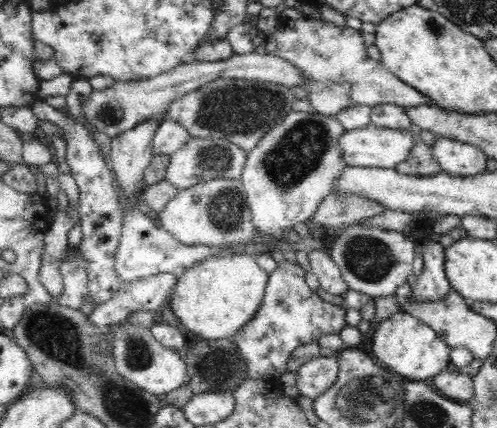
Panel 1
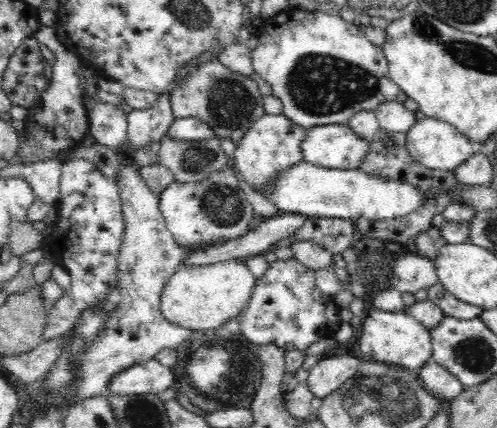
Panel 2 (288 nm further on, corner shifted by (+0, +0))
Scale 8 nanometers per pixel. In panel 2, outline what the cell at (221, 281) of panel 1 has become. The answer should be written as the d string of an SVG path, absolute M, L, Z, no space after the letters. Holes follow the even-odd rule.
M226 260L204 266L182 264L176 270L176 274L168 278L162 290L160 310L172 324L182 326L184 330L196 330L196 332L218 330L228 320L238 318L246 310L256 284L258 278L248 270L244 260Z

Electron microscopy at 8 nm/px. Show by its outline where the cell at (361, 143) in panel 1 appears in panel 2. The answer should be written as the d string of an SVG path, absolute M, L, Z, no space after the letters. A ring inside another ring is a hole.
M314 126L306 130L306 136L300 144L304 162L312 166L322 166L328 170L356 170L356 166L366 156L370 144L356 136L350 126Z

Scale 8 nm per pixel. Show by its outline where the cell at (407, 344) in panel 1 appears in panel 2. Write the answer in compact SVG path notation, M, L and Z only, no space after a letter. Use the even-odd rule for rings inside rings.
M376 308L366 312L358 346L362 352L362 362L382 362L388 366L398 366L402 370L410 368L414 372L418 372L432 356L430 330L406 312L384 312Z

